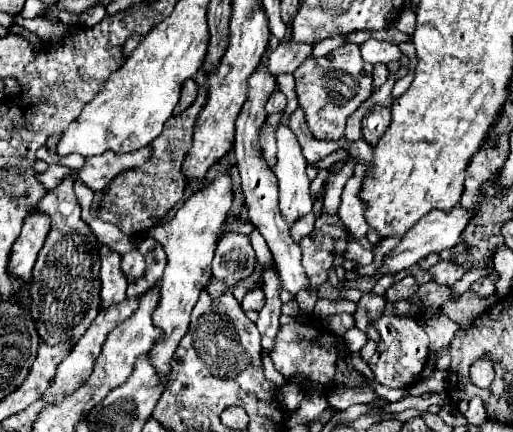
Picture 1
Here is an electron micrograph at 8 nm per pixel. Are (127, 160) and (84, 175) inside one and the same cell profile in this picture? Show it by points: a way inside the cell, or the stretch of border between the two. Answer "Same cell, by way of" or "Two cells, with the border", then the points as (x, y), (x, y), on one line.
Same cell, by way of (115, 165)

